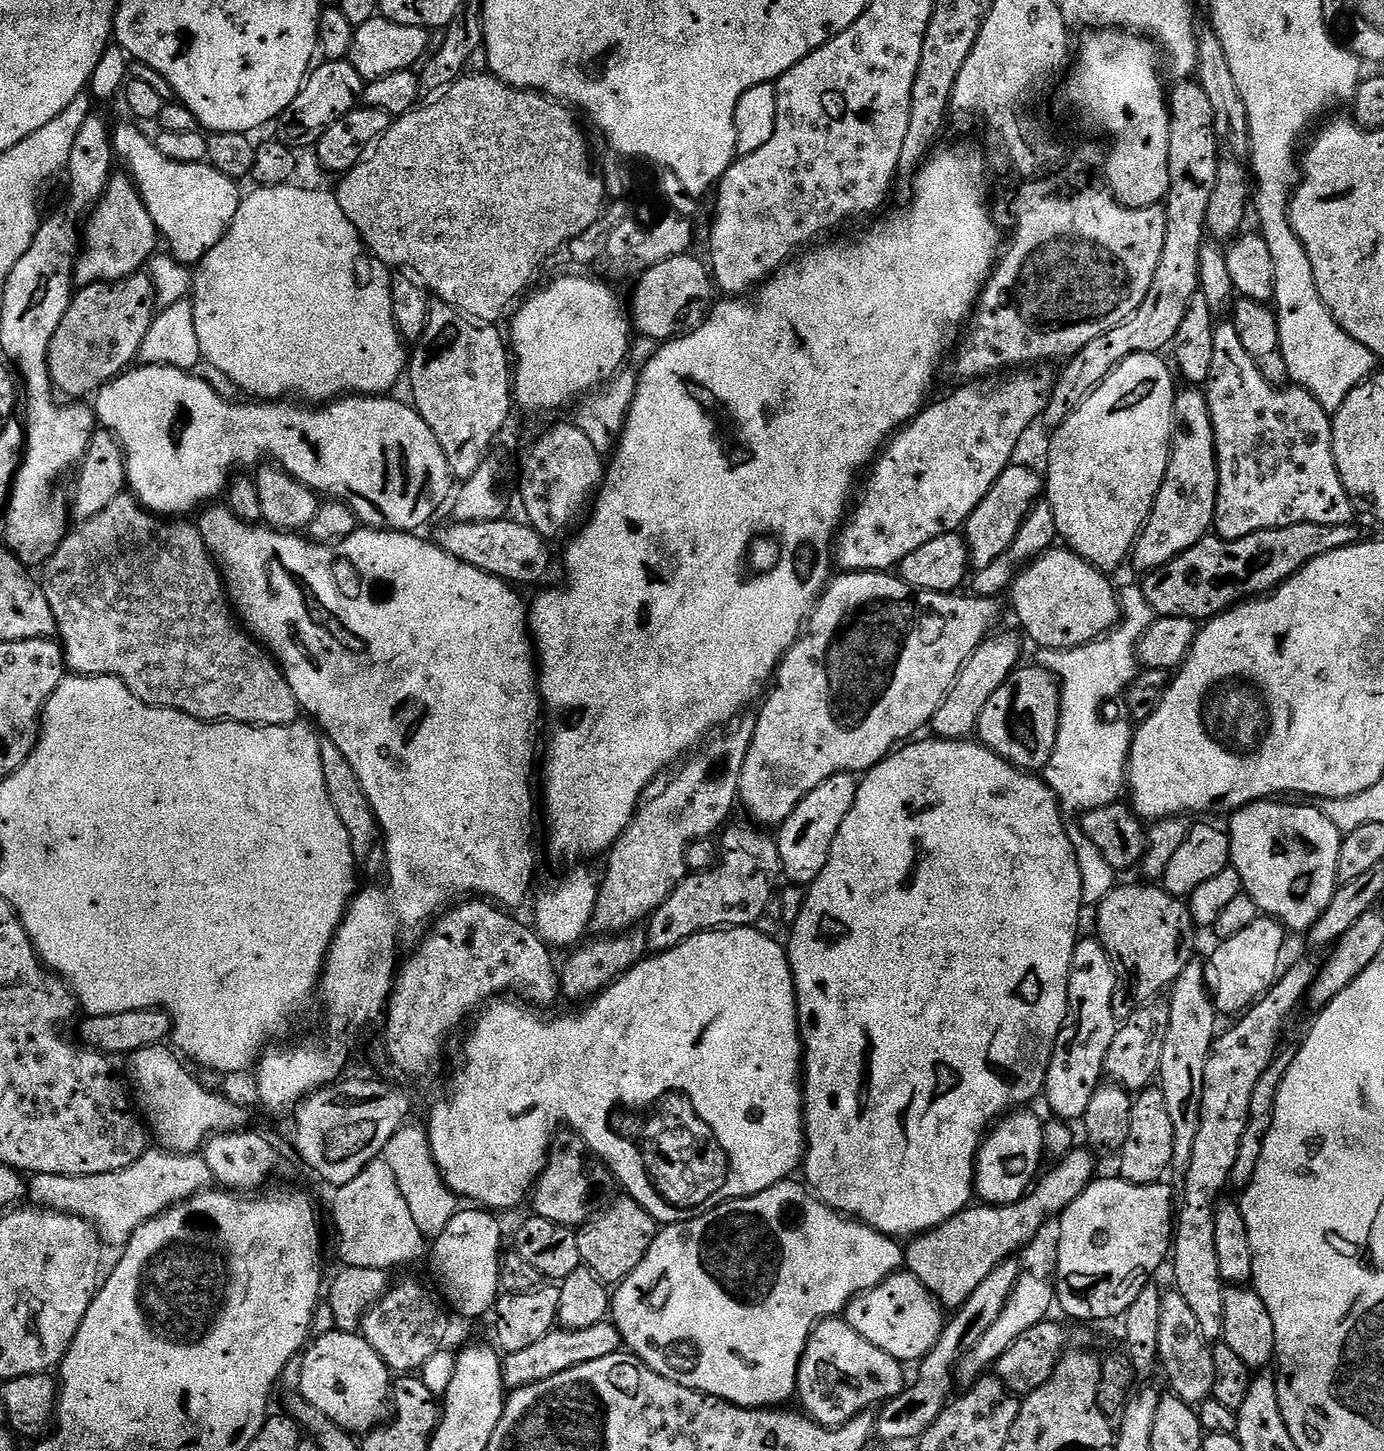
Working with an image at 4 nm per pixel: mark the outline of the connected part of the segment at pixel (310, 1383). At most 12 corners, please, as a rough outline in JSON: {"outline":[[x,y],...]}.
{"outline":[[317,1335],[299,1395],[353,1434],[381,1423],[394,1376],[363,1335]]}

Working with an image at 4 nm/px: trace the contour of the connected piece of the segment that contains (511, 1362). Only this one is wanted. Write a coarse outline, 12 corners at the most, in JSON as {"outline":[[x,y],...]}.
{"outline":[[611,1319],[557,1326],[503,1357],[505,1389],[525,1388],[621,1351]]}

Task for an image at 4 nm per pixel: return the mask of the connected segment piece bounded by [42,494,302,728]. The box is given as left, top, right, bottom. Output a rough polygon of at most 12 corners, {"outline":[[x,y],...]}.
{"outline":[[121,494],[42,568],[65,665],[297,723],[199,527]]}

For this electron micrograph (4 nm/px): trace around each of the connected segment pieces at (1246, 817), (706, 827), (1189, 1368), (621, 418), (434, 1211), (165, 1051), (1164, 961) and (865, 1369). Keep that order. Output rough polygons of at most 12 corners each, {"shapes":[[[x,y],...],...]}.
{"shapes":[[[1255,800],[1226,824],[1261,913],[1311,933],[1342,835],[1319,807]],[[751,723],[695,749],[607,853],[593,933],[643,925],[733,819]],[[1164,1292],[1158,1364],[1171,1395],[1199,1406],[1214,1358],[1186,1298]],[[637,335],[631,366],[575,405],[574,423],[607,457],[620,445],[640,381],[659,343]],[[423,1127],[386,1142],[411,1217],[426,1238],[458,1211]],[[171,1047],[127,1057],[134,1103],[161,1149],[196,1154],[249,1127]],[[1121,883],[1094,908],[1120,1022],[1194,959],[1187,903]],[[842,1318],[812,1329],[799,1407],[840,1428],[905,1391],[901,1361]]]}

